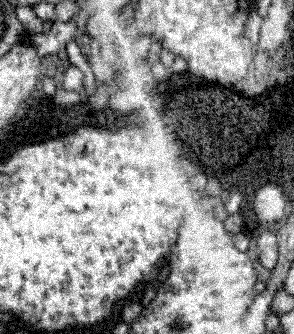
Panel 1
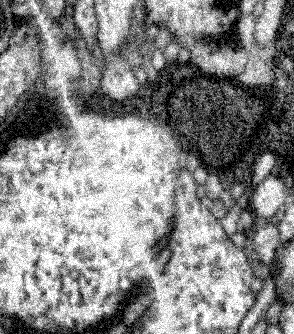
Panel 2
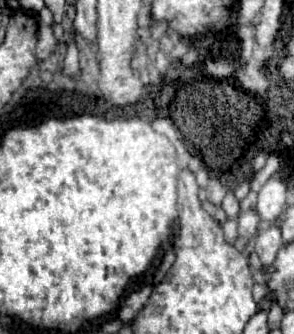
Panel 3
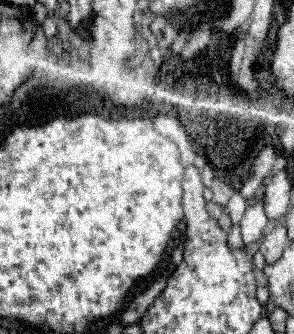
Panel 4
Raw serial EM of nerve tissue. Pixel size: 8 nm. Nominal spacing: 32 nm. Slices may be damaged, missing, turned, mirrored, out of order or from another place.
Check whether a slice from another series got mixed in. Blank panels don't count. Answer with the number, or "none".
none

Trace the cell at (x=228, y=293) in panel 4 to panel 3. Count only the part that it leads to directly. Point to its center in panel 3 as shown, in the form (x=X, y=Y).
(x=206, y=298)

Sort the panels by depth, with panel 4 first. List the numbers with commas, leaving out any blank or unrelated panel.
4, 3, 2, 1

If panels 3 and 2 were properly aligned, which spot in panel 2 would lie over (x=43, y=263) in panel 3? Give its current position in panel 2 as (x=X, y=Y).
(x=45, y=268)

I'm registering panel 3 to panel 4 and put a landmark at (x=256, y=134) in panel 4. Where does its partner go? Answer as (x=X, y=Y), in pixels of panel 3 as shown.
(x=251, y=133)

